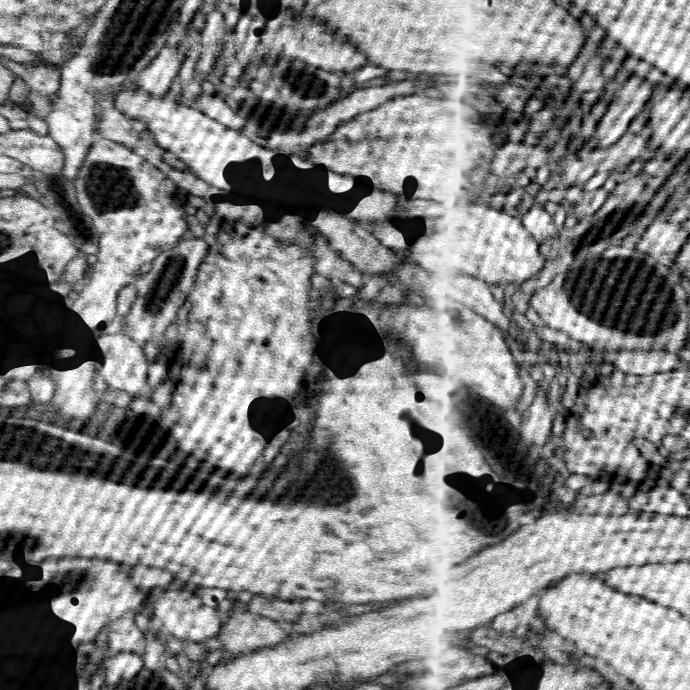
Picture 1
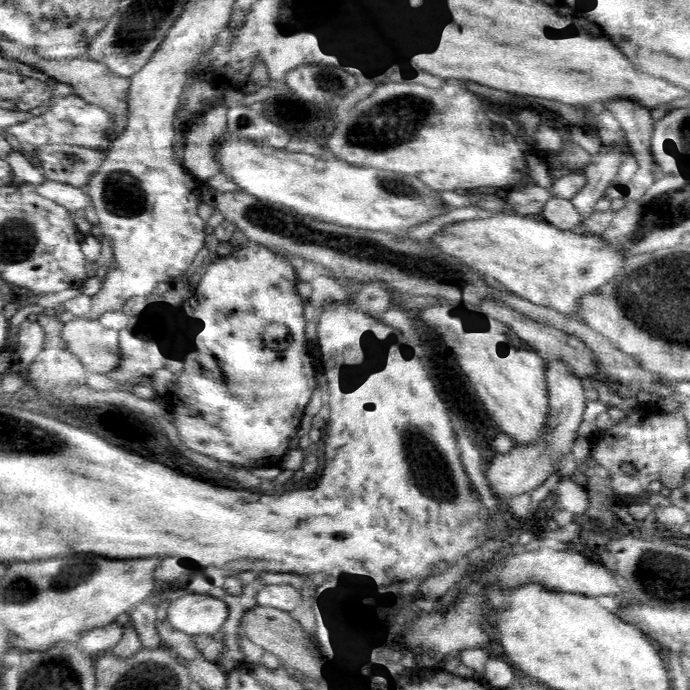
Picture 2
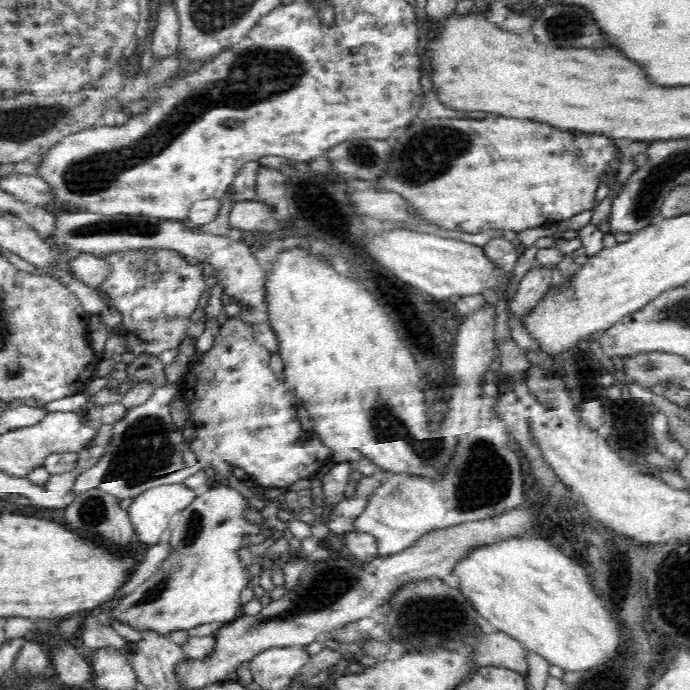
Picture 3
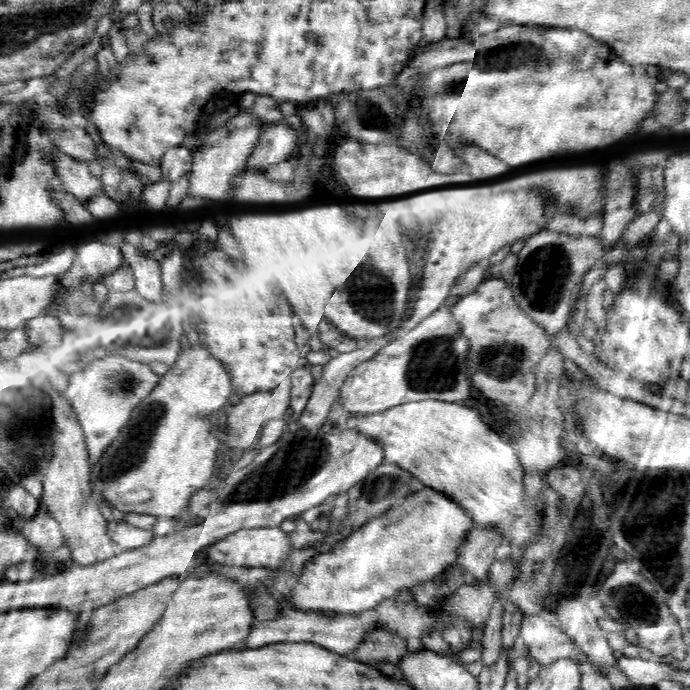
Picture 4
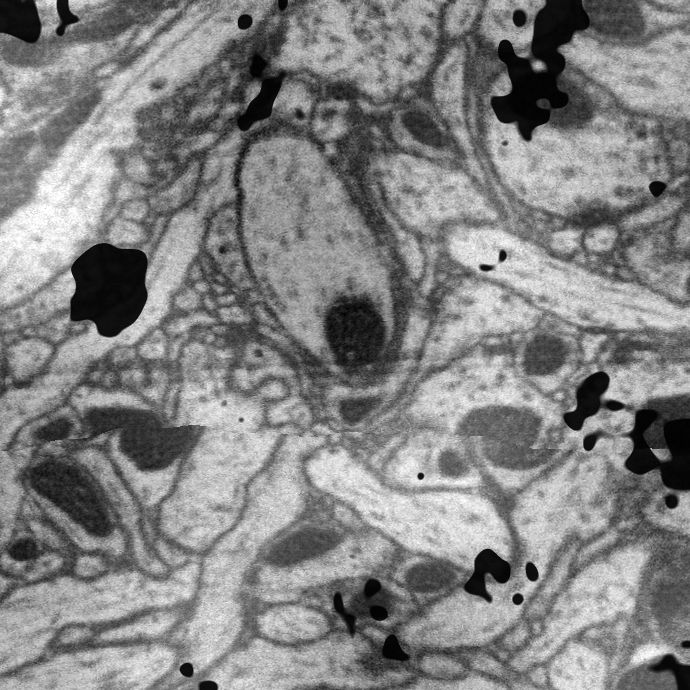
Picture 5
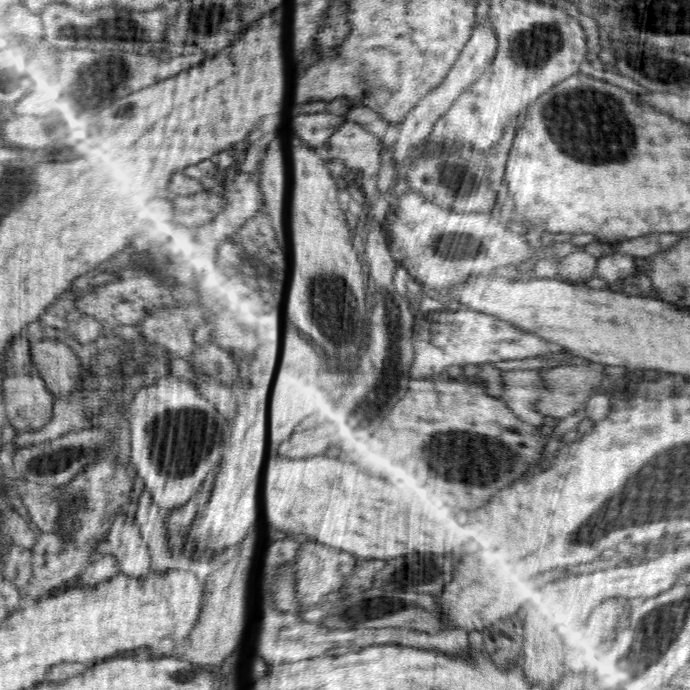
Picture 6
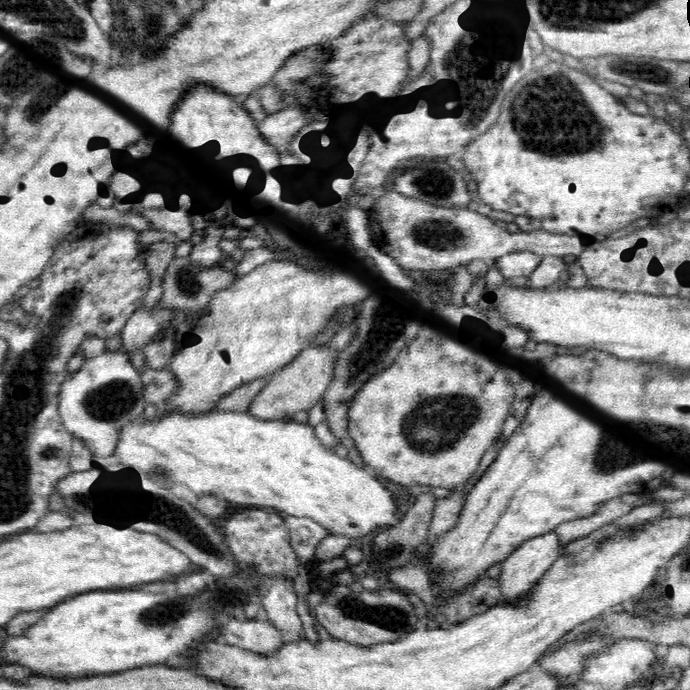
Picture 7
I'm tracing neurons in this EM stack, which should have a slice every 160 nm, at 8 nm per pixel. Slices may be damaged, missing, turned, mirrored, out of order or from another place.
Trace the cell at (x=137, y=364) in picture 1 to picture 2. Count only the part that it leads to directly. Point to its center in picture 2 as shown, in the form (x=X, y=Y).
(x=97, y=347)

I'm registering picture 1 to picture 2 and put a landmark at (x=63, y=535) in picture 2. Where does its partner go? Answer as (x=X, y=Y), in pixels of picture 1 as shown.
(x=81, y=540)

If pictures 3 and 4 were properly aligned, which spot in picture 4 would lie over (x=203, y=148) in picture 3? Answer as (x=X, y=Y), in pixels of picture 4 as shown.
(x=183, y=74)

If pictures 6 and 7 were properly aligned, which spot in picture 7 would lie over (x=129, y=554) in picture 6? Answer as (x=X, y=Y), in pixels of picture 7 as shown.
(x=66, y=513)

